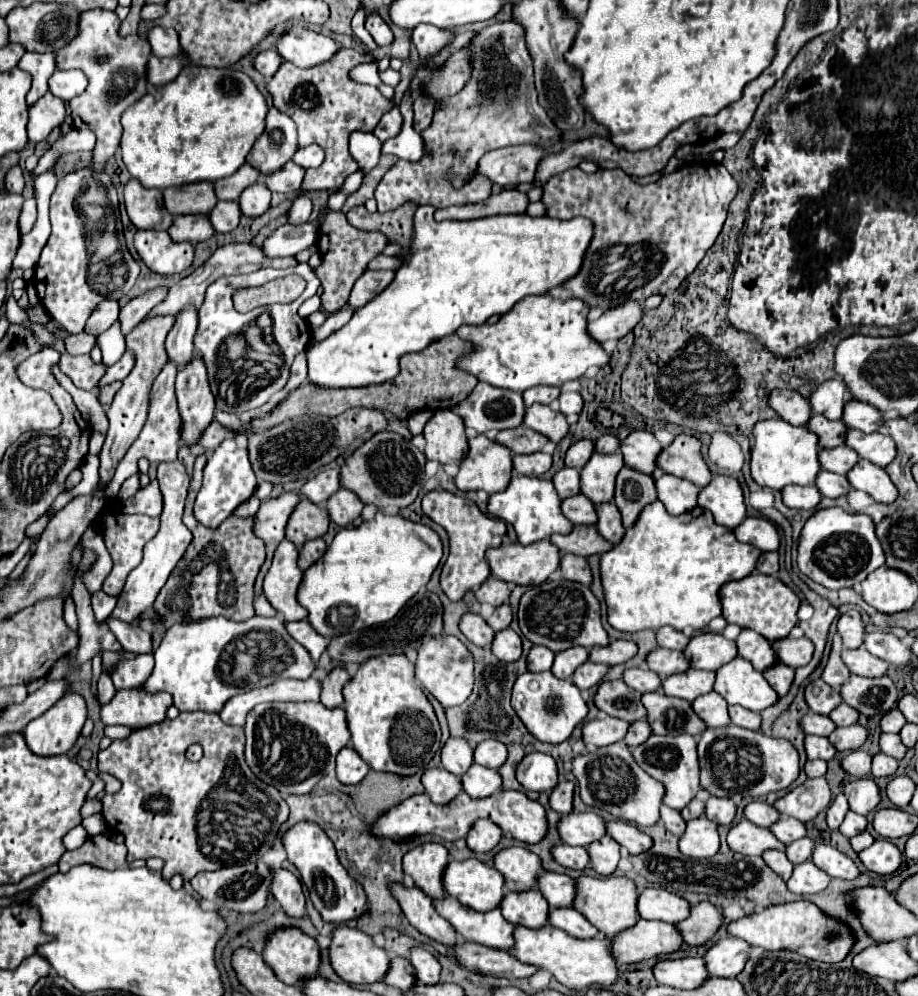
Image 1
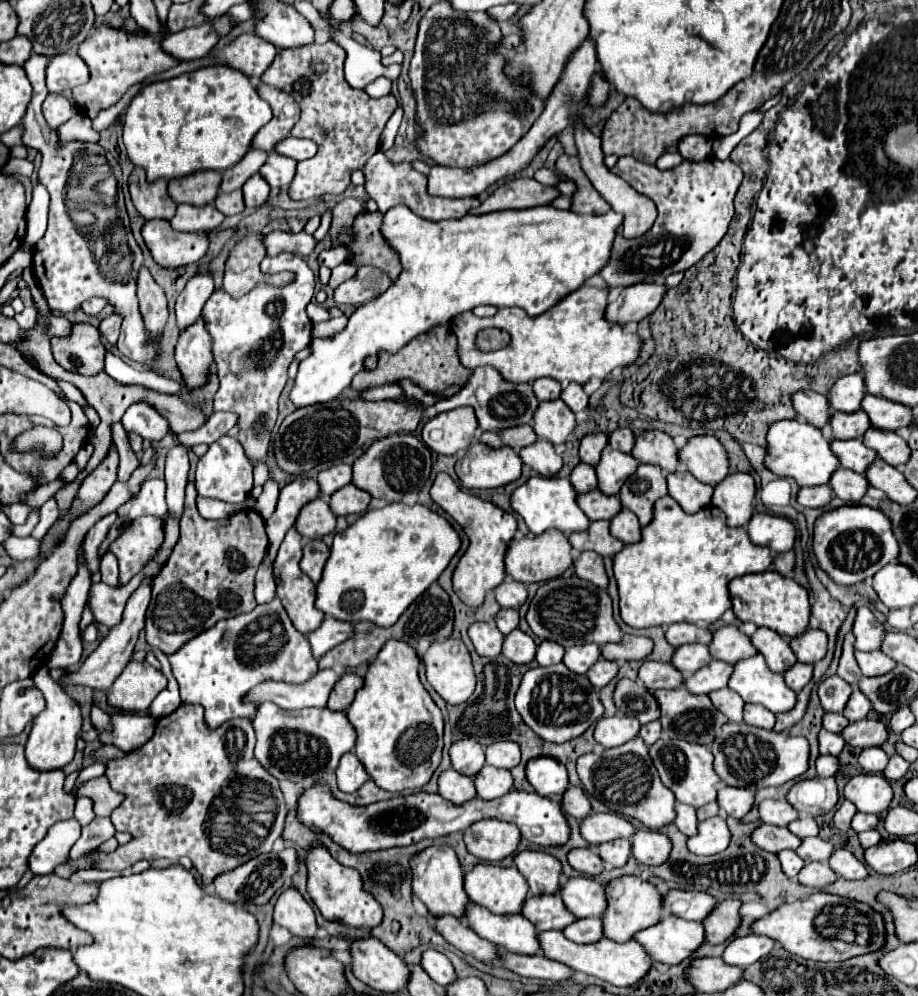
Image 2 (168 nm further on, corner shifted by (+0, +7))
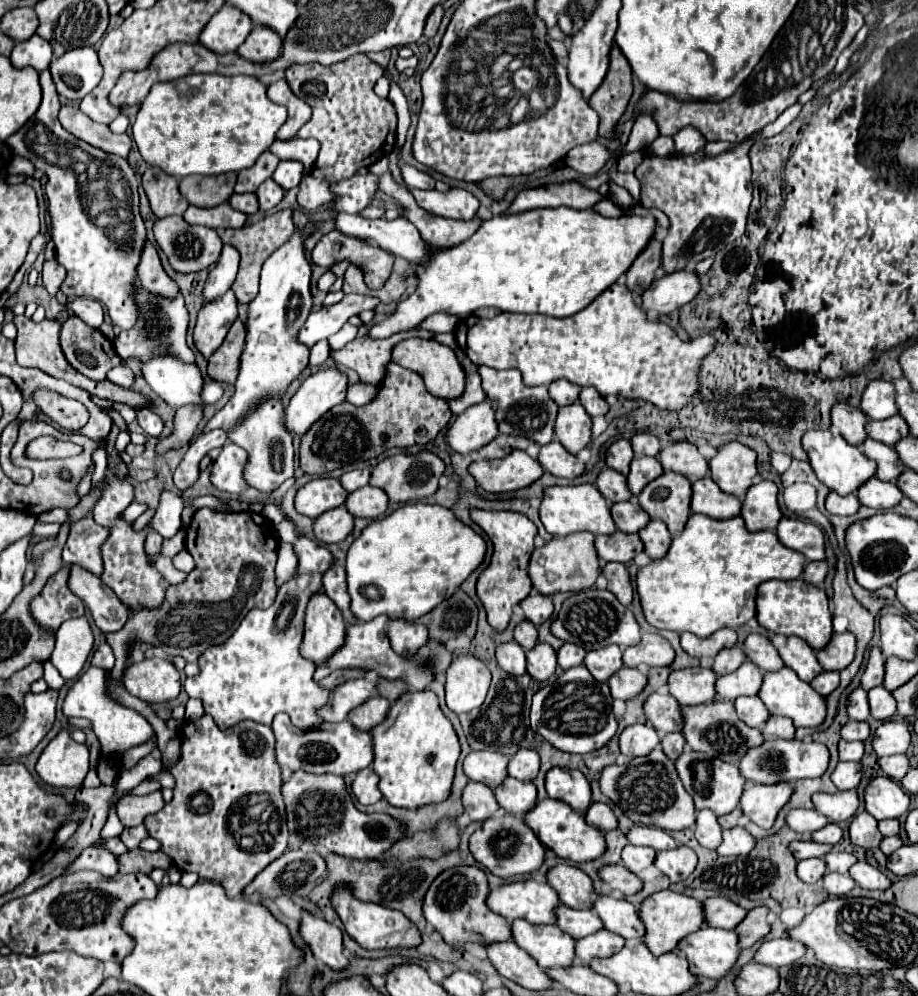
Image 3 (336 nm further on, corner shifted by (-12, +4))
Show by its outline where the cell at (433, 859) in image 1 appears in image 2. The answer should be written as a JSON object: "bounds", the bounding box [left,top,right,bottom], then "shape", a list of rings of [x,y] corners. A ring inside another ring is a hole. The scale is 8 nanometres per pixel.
{"bounds":[410,846,468,916],"shape":[[[430,846],[410,858],[410,870],[412,870],[412,890],[414,894],[426,904],[428,912],[434,916],[454,914],[462,916],[464,906],[468,902],[468,896],[464,892],[464,872],[456,858],[456,852],[450,846]]]}

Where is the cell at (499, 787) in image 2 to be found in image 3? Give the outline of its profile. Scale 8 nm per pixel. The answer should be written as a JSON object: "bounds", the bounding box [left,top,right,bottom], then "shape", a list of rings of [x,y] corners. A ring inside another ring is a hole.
{"bounds":[496,777,536,815],"shape":[[[508,777],[504,781],[502,787],[498,787],[496,791],[496,799],[500,803],[500,807],[508,813],[514,813],[514,815],[526,815],[528,811],[534,809],[536,805],[536,787],[534,783],[530,781],[514,781],[512,777]]]}

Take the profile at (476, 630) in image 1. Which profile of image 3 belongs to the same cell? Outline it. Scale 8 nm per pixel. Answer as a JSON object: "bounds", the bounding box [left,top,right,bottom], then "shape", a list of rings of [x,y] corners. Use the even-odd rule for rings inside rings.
{"bounds":[496,643,526,675],"shape":[[[506,643],[506,645],[498,645],[496,647],[496,659],[498,665],[510,673],[510,675],[524,675],[526,673],[526,655],[524,649],[518,643]]]}

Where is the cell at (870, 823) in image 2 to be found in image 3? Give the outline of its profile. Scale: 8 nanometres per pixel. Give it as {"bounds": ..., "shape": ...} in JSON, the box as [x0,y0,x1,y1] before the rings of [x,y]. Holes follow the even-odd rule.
{"bounds":[878,819,900,837],"shape":[[[884,819],[878,823],[878,829],[884,837],[890,837],[890,835],[898,835],[898,829],[900,829],[900,821],[898,819]]]}

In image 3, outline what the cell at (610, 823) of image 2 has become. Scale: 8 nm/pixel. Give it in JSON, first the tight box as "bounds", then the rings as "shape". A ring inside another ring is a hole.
{"bounds":[626,827,678,851],"shape":[[[632,827],[632,831],[626,835],[628,841],[632,845],[646,845],[646,847],[654,847],[656,851],[664,851],[664,849],[676,849],[678,843],[662,829],[656,827]]]}

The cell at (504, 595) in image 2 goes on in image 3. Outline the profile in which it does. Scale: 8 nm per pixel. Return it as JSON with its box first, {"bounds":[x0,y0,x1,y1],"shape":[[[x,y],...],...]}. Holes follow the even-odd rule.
{"bounds":[522,591,554,625],"shape":[[[532,591],[532,595],[526,601],[522,601],[522,609],[524,609],[526,619],[532,621],[534,625],[540,625],[540,623],[548,621],[554,613],[552,599],[540,595],[538,591]]]}

